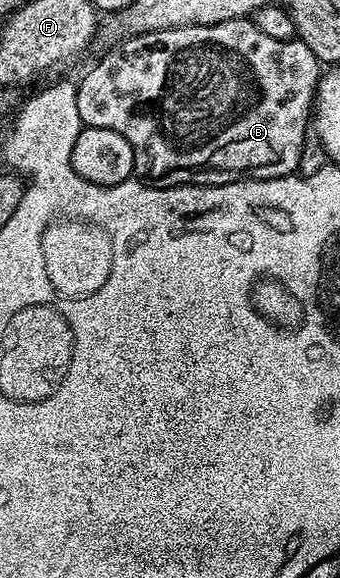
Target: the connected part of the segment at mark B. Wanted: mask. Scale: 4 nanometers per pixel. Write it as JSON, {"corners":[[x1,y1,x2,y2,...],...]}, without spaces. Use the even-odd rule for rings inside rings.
{"corners":[[248,18,232,19,216,23,213,27,168,27,162,31,148,31,142,35,131,35,120,40,114,51,109,51,77,83,77,104,79,117,86,127,115,129,119,137,127,137,133,154,133,175,142,181,152,181,158,187,214,187,233,183,254,173,258,179,278,179,292,175,300,165,300,154,307,144,305,134,311,131,311,116,315,111,317,82,323,74,322,64,318,63,315,53,307,49,301,40,294,37,287,41,275,41,259,29]]}

